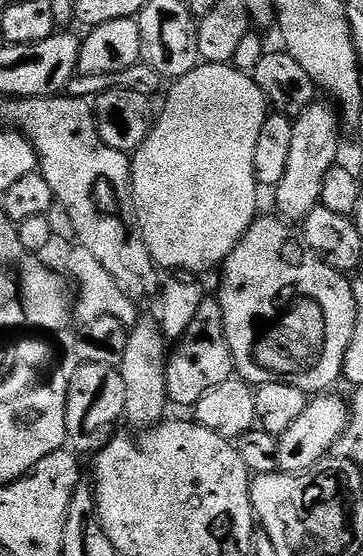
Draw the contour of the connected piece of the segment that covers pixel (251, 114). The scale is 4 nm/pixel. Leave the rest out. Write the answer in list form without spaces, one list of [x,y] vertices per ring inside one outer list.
[[[198,63],[194,72],[189,72],[186,76],[182,76],[170,88],[173,89],[170,90],[169,97],[165,100],[165,105],[159,108],[159,115],[156,117],[149,136],[137,147],[136,152],[132,153],[131,156],[133,173],[129,183],[131,185],[133,214],[137,222],[137,230],[140,232],[143,242],[158,269],[180,270],[185,274],[197,274],[193,272],[205,272],[208,268],[214,267],[213,269],[216,269],[224,264],[226,258],[231,254],[231,250],[235,250],[235,246],[247,234],[247,230],[253,225],[253,221],[258,219],[257,191],[259,191],[259,185],[253,159],[255,158],[255,142],[259,142],[259,130],[263,130],[263,122],[265,117],[270,115],[271,108],[265,99],[263,90],[259,90],[259,86],[254,82],[252,75],[239,71],[233,67],[232,63]]]

